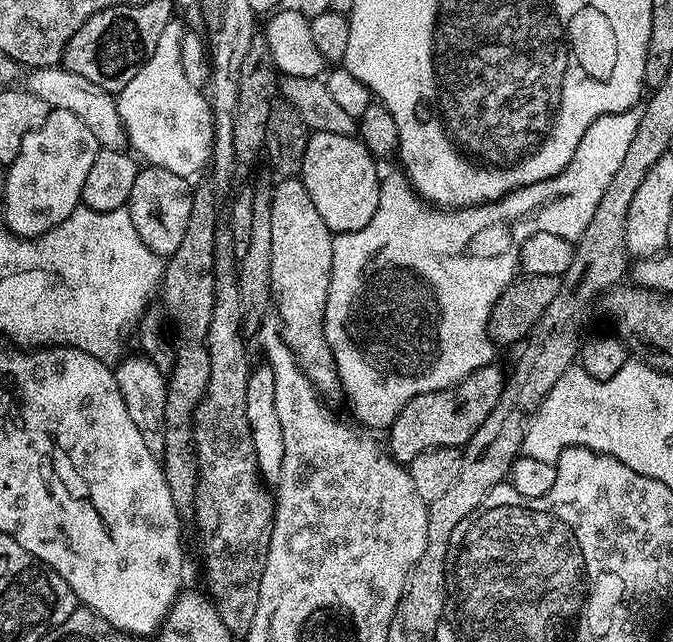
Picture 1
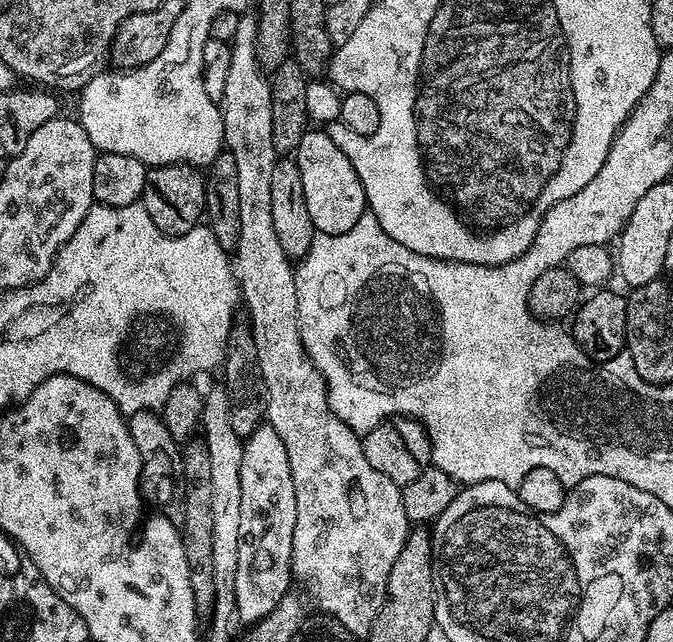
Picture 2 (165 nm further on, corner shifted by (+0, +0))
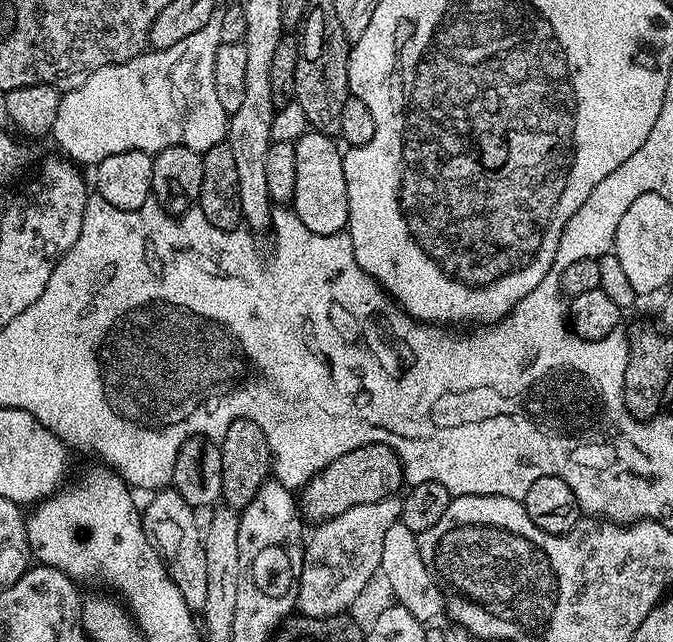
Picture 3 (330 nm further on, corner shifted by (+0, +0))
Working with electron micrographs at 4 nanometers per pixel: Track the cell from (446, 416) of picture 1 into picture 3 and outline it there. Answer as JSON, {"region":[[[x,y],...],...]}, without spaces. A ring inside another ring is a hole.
{"region":[[[385,444],[358,446],[358,450],[350,450],[350,454],[334,458],[334,462],[321,468],[304,485],[298,496],[298,512],[308,522],[329,520],[338,514],[346,514],[354,504],[369,504],[397,495],[405,484],[404,467],[394,449]]]}

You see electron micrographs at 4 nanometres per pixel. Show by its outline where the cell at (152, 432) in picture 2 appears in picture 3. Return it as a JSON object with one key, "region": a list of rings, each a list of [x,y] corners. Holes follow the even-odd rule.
{"region":[[[165,486],[151,493],[152,501],[143,505],[142,519],[146,538],[164,560],[174,586],[193,610],[200,610],[206,601],[206,554],[201,529],[196,529],[197,509],[191,508],[175,487]]]}

